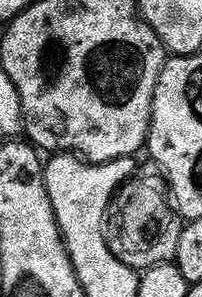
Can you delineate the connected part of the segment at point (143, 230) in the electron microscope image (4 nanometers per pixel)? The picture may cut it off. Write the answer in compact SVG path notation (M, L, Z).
M148 159L137 168L131 177L122 182L119 189L112 195L112 202L104 212L104 238L106 247L110 247L112 254L126 267L143 271L154 267L163 261L172 261L178 251L178 235L182 235L184 221L172 205L172 199L168 192L168 180L160 172L160 166L155 161Z

